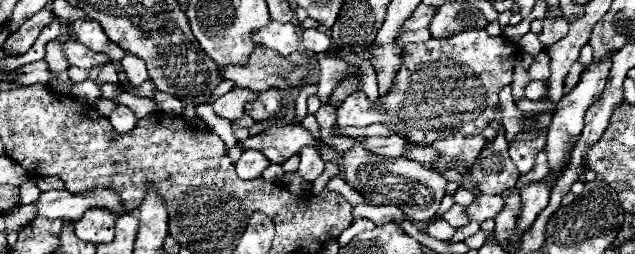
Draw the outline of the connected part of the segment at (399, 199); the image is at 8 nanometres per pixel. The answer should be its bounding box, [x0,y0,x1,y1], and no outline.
[340,138,448,222]

